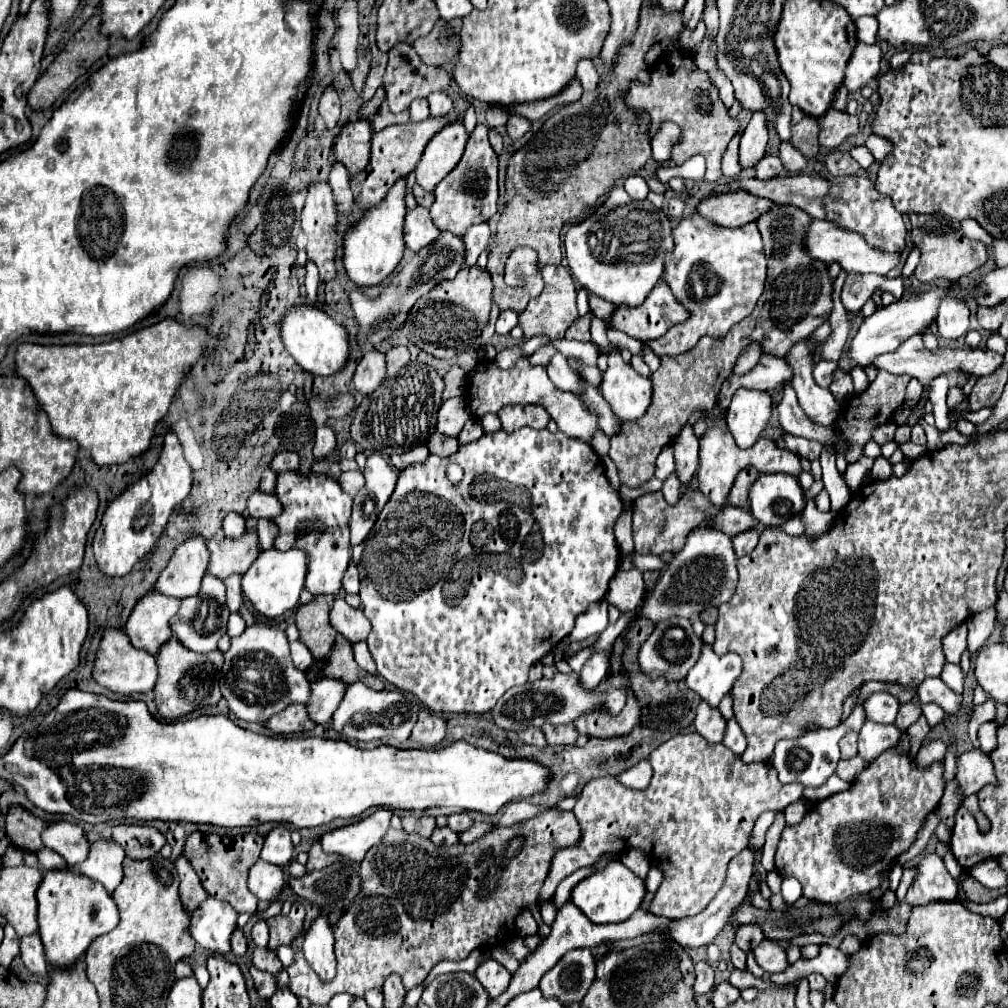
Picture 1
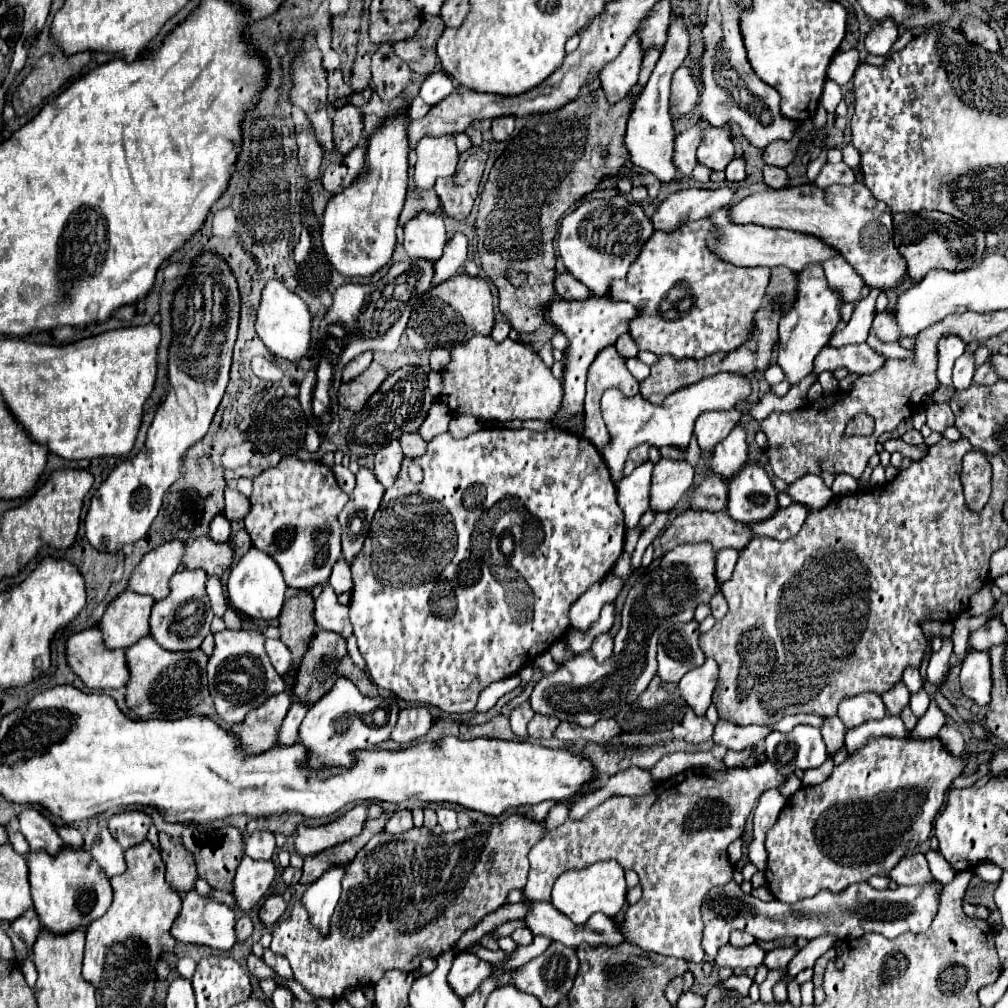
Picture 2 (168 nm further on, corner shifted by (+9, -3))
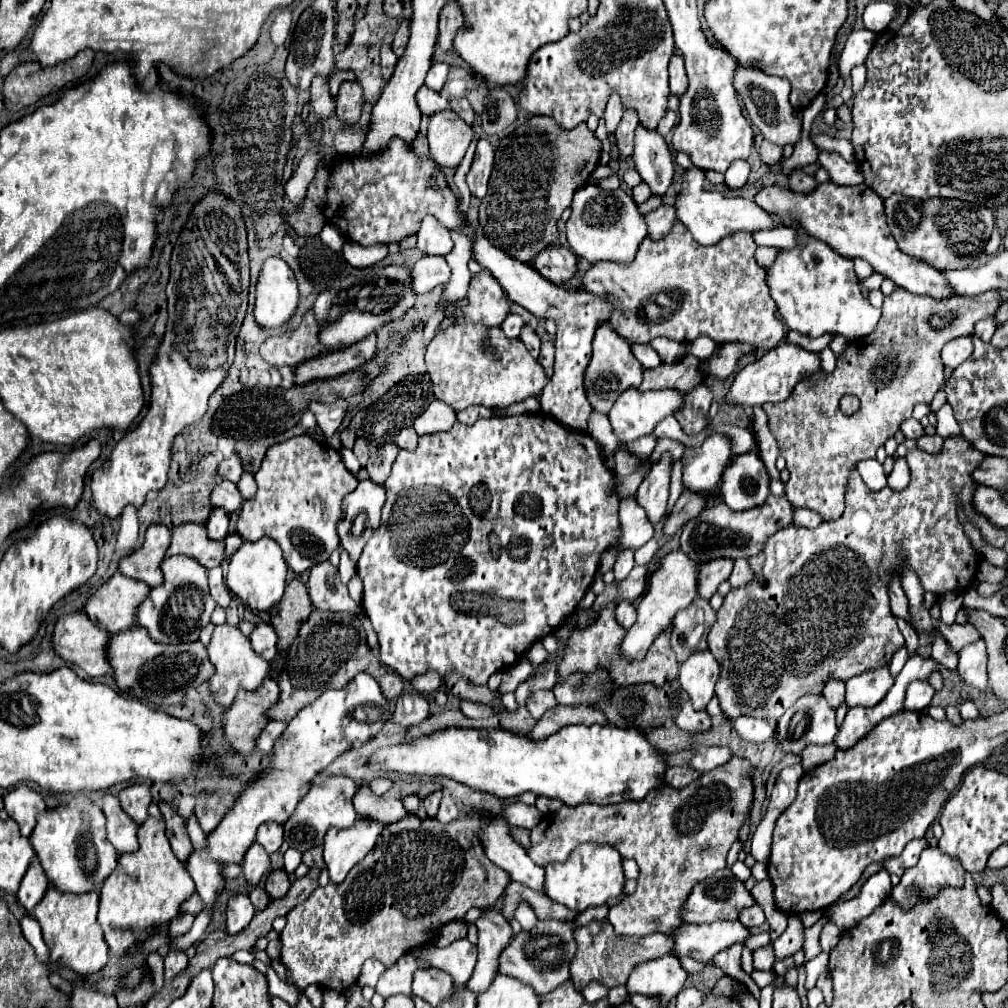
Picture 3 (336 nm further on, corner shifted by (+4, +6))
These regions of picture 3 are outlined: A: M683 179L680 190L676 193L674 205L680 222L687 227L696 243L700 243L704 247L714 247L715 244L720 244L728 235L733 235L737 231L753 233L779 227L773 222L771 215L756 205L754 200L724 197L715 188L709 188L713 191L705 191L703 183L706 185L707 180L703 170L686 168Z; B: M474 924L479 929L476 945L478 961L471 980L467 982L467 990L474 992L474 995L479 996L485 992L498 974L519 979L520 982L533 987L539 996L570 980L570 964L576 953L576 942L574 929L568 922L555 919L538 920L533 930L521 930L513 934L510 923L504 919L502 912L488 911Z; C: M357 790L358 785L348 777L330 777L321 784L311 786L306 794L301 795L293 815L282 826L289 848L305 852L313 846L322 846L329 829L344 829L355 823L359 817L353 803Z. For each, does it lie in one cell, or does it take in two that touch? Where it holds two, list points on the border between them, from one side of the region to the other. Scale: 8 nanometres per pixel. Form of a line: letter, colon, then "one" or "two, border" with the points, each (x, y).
A: one
B: two, border (512, 933), (510, 942), (499, 953), (497, 966), (500, 973)
C: one

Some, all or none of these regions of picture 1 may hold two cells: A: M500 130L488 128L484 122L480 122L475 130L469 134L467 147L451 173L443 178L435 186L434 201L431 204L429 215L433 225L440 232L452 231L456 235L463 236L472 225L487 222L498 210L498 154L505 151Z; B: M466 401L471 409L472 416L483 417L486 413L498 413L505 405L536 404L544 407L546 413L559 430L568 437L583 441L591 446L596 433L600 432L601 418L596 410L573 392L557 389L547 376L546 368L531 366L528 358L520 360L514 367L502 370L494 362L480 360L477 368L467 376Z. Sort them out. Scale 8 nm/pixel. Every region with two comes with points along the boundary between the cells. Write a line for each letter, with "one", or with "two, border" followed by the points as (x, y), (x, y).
A: two, border (488, 128), (488, 141), (498, 153)
B: one

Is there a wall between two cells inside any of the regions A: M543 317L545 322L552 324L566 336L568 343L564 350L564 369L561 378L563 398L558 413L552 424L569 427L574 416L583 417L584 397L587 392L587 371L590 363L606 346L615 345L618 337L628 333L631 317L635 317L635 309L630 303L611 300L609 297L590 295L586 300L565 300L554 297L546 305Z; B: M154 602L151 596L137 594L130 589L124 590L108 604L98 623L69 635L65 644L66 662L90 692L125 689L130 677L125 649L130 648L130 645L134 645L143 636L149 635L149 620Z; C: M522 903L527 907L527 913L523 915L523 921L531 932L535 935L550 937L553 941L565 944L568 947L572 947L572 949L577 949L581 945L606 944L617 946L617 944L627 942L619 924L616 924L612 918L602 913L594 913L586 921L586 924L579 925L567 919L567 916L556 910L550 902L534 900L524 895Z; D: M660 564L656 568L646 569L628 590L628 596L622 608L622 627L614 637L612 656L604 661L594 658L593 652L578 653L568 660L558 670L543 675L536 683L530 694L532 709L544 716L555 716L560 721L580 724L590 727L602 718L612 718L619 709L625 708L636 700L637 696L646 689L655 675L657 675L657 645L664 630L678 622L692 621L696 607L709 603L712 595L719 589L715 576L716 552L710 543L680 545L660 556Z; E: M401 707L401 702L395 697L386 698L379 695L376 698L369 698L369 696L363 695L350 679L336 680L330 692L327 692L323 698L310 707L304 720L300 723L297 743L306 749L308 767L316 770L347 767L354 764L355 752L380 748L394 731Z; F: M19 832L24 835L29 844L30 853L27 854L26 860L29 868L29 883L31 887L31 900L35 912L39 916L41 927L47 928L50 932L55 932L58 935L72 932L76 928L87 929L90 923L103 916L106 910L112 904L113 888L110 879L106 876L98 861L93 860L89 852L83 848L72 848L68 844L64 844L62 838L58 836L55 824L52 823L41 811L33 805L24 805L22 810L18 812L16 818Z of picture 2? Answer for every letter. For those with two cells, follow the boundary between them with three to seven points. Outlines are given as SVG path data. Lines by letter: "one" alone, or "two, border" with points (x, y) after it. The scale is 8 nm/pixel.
A: one
B: two, border (96, 623), (102, 642), (110, 649), (118, 648), (124, 651)
C: one
D: one
E: one
F: two, border (63, 843), (55, 853), (43, 849), (33, 849), (31, 851)

